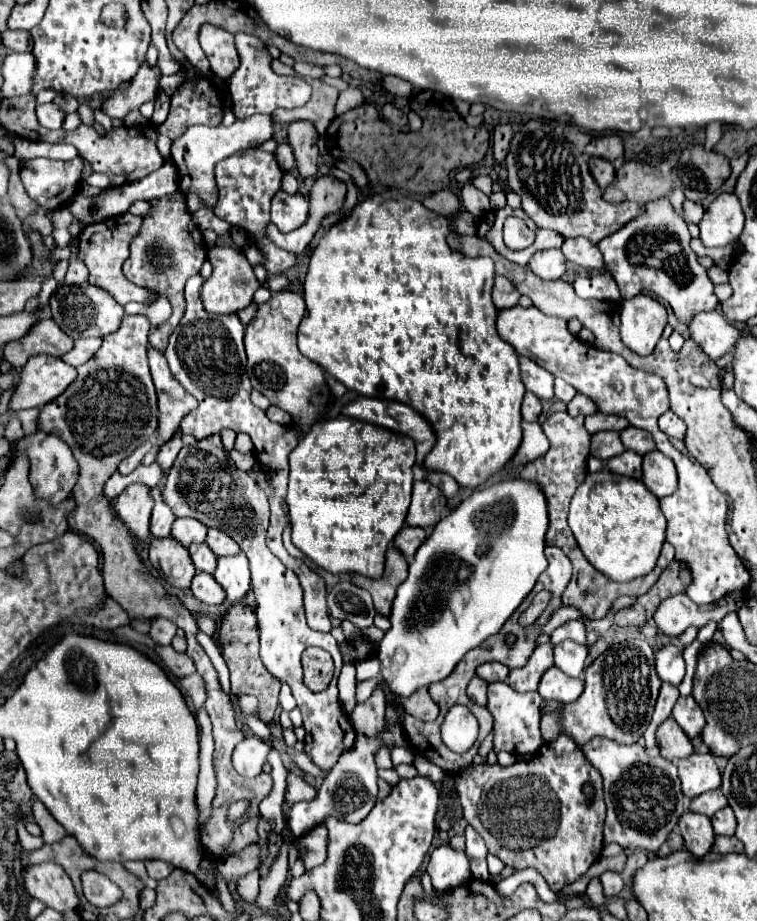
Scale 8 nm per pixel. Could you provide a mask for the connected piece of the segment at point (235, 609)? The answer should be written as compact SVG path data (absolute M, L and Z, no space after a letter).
M235 603L233 607L227 609L227 613L223 615L221 627L219 627L217 641L223 651L223 659L227 661L227 667L231 671L231 691L235 695L239 693L255 695L259 699L261 719L265 723L271 723L273 713L277 709L277 697L279 697L281 683L265 669L265 665L259 659L259 625L257 625L257 615L251 609L251 605Z

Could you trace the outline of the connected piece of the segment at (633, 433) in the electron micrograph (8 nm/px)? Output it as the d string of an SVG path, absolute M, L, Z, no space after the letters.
M627 427L621 431L621 441L625 445L625 449L629 451L635 451L639 455L645 455L649 451L655 449L655 441L651 437L649 431L641 431L641 429L635 429L635 427Z

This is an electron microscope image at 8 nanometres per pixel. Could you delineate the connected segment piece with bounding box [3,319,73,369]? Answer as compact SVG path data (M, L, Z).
M43 319L35 329L31 329L31 333L27 333L27 337L7 343L3 347L3 355L7 363L21 369L35 355L63 357L71 349L73 339L67 337L53 319Z

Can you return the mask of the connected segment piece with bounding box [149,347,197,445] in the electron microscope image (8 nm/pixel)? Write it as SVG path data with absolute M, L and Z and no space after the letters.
M149 347L149 367L151 367L151 375L153 375L155 389L157 389L157 399L159 399L157 443L163 445L179 429L181 419L191 409L195 409L197 401L179 385L179 381L175 381L175 377L171 375L171 371L167 367L163 351Z

